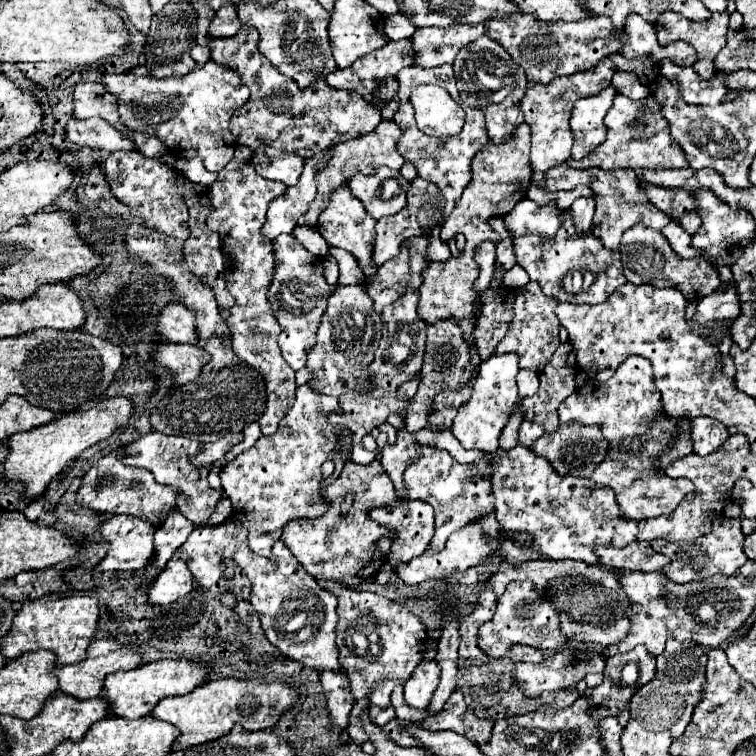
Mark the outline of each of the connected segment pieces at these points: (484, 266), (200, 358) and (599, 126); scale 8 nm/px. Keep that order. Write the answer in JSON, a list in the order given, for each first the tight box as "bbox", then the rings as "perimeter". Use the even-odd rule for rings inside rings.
[{"bbox":[474,242,496,296],"perimeter":[[[484,242],[480,246],[480,252],[474,254],[474,260],[480,264],[480,276],[476,280],[478,296],[482,296],[482,290],[488,286],[488,282],[494,276],[494,258],[496,258],[496,248],[492,242]]]},{"bbox":[154,342,208,384],"perimeter":[[[162,342],[158,344],[154,360],[174,372],[176,384],[188,384],[194,382],[200,376],[200,370],[208,364],[208,352],[196,344]]]},{"bbox":[570,86,616,160],"perimeter":[[[608,86],[598,96],[582,98],[574,104],[572,118],[570,118],[570,130],[574,136],[574,148],[572,158],[582,160],[586,158],[596,146],[600,146],[606,138],[606,126],[604,116],[612,108],[612,98],[616,98],[616,88]]]}]

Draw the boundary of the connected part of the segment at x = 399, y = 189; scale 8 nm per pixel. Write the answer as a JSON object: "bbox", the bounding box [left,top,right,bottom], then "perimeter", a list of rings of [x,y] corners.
{"bbox":[348,168,410,218],"perimeter":[[[380,168],[372,176],[356,174],[348,186],[352,184],[354,196],[364,204],[364,208],[376,218],[384,218],[402,210],[406,202],[406,192],[410,182],[402,178],[398,170]]]}

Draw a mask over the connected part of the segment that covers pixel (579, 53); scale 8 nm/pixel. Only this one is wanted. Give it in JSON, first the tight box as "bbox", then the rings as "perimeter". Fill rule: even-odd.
{"bbox":[486,14,620,82],"perimeter":[[[512,14],[504,20],[492,18],[486,22],[488,36],[500,42],[506,52],[526,70],[528,80],[552,82],[558,76],[570,76],[574,72],[590,70],[598,60],[620,54],[620,38],[614,36],[614,24],[608,16],[592,16],[578,22],[544,22],[530,14]]]}

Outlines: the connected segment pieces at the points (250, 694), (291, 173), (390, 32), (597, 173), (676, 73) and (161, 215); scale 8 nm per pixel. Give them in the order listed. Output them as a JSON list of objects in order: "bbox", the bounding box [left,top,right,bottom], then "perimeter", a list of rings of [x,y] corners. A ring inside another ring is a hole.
[{"bbox":[150,678,300,750],"perimeter":[[[218,678],[210,680],[206,686],[198,686],[186,696],[164,698],[150,716],[174,724],[182,736],[176,740],[172,750],[184,750],[190,746],[212,742],[230,734],[234,724],[240,724],[248,732],[258,732],[272,728],[280,714],[296,706],[300,700],[300,690],[292,688],[284,680],[276,682],[254,682],[254,680],[236,680],[236,678]]]},{"bbox":[250,146,304,186],"perimeter":[[[260,146],[250,162],[260,176],[284,182],[286,186],[294,186],[298,182],[304,166],[304,158],[296,158],[296,154],[284,154],[282,150],[270,146]]]},{"bbox":[386,14,416,40],"perimeter":[[[394,14],[394,16],[388,16],[386,18],[386,36],[390,40],[400,40],[400,38],[410,38],[416,28],[412,26],[412,22],[406,20],[404,14]]]},{"bbox":[546,164,670,250],"perimeter":[[[566,164],[554,166],[546,172],[546,186],[548,190],[572,190],[576,184],[588,184],[592,188],[592,192],[596,194],[596,214],[594,214],[594,222],[592,222],[592,232],[594,236],[598,236],[602,240],[602,244],[606,244],[608,250],[618,250],[620,238],[624,236],[624,232],[636,224],[644,224],[648,228],[654,230],[662,230],[670,218],[656,210],[656,206],[652,206],[652,202],[648,202],[648,198],[644,198],[644,192],[640,190],[640,180],[636,176],[634,170],[600,170],[600,168],[588,168],[588,170],[574,170]]]},{"bbox":[660,62,728,106],"perimeter":[[[660,62],[662,74],[672,78],[680,90],[682,98],[690,104],[702,104],[702,106],[718,106],[728,96],[728,88],[724,86],[726,74],[716,72],[710,80],[702,80],[691,67],[679,68],[674,62]]]},{"bbox":[104,150,190,240],"perimeter":[[[120,150],[108,156],[104,162],[104,174],[112,194],[132,212],[142,216],[148,228],[180,240],[186,240],[190,236],[188,208],[184,202],[184,176],[178,170],[168,168],[160,160],[146,158],[136,150]]]}]

